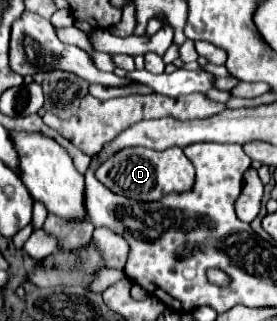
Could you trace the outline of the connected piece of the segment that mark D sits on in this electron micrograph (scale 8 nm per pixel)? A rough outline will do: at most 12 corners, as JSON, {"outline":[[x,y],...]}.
{"outline":[[127,148],[95,170],[111,192],[153,202],[187,192],[181,148]]}

